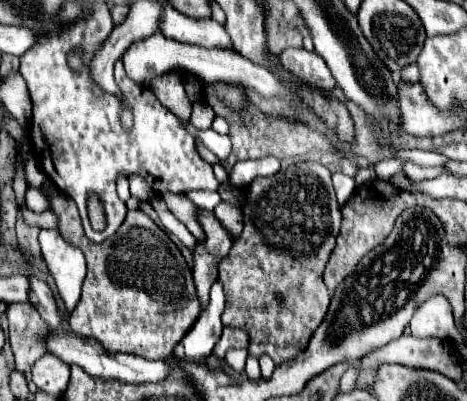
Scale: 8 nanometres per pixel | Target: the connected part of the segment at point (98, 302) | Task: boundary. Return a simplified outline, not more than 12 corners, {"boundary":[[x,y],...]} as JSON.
{"boundary":[[40,191],[86,255],[72,331],[170,357],[200,315],[192,271],[142,211],[104,243]]}

